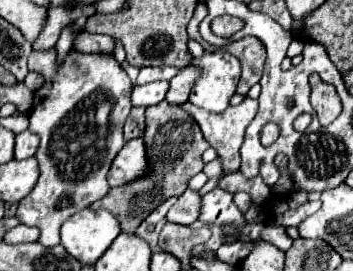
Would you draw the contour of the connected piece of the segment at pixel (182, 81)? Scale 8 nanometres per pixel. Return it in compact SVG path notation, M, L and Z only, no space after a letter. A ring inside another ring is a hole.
M194 67L180 69L180 73L170 81L170 91L166 95L166 101L172 105L186 103L188 95L190 95L190 87L192 87L196 77L198 77L198 71Z

